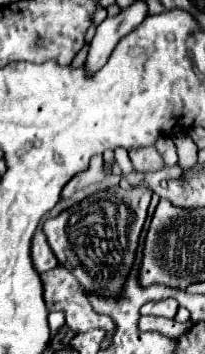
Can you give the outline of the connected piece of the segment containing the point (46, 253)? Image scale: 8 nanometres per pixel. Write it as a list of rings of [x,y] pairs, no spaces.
[[[39,226],[35,236],[33,236],[33,244],[31,244],[31,260],[35,264],[35,270],[39,274],[47,272],[47,270],[53,270],[57,266],[57,258],[55,254],[51,252],[47,240],[45,240],[45,234],[43,234],[43,228]]]

